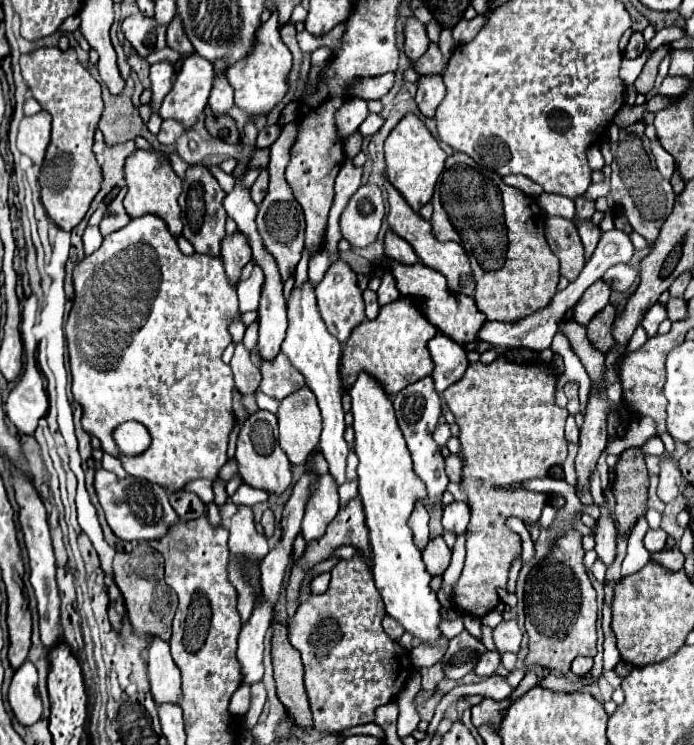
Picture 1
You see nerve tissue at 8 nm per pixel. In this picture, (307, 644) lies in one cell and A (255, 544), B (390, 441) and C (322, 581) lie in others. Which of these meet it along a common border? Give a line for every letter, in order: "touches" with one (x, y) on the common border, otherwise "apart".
A: apart
B: touches (377, 589)
C: touches (326, 589)

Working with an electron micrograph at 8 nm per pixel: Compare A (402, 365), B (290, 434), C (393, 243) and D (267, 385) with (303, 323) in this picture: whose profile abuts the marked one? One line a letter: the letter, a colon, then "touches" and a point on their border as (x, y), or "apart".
A: touches (339, 367)
B: touches (320, 412)
C: apart
D: touches (294, 367)

